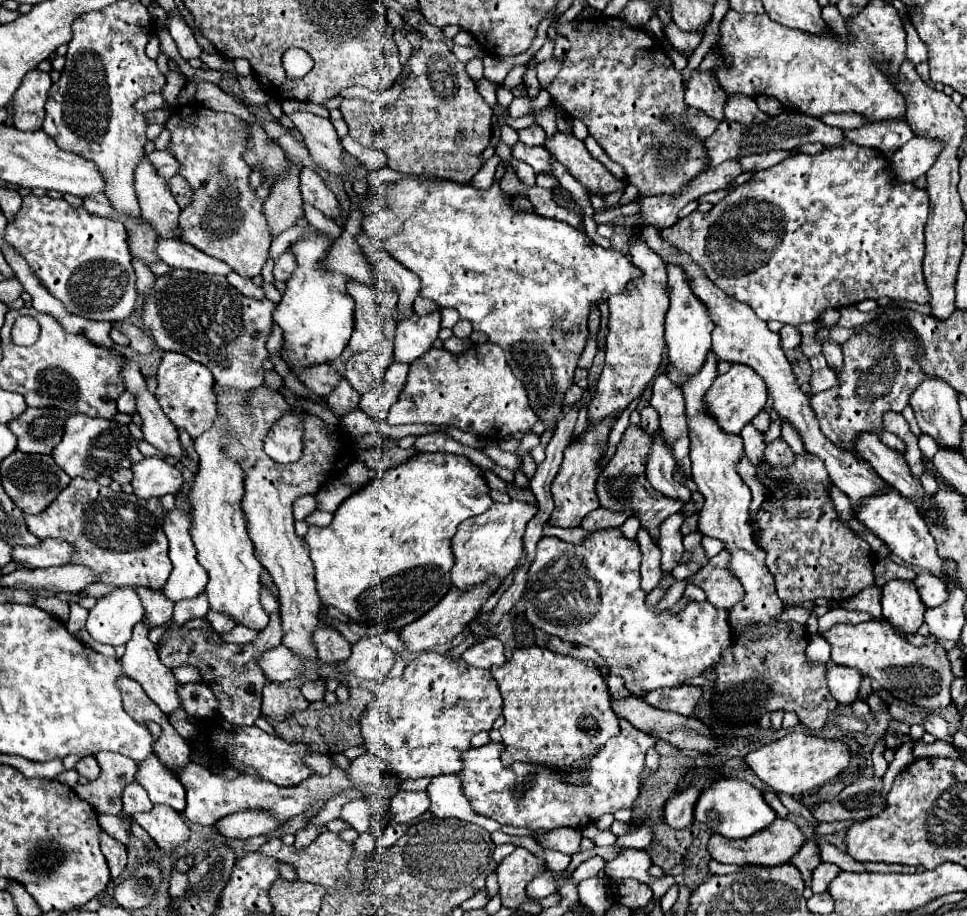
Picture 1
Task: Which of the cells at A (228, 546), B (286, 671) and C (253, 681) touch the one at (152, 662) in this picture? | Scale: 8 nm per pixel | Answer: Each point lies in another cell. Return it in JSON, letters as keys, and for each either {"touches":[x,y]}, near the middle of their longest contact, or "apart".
{"A":"apart","B":"apart","C":{"touches":[160,660]}}

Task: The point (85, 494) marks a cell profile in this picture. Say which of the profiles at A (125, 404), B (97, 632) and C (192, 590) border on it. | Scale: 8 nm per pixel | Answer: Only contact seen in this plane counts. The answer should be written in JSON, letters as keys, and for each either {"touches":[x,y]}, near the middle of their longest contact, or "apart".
{"A":"apart","B":{"touches":[126,586]},"C":{"touches":[168,550]}}

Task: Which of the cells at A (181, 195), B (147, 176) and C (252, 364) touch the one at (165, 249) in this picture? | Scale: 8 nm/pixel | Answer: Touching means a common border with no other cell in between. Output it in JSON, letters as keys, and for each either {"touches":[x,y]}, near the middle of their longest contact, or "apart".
{"A":"apart","B":{"touches":[165,238]},"C":{"touches":[199,270]}}

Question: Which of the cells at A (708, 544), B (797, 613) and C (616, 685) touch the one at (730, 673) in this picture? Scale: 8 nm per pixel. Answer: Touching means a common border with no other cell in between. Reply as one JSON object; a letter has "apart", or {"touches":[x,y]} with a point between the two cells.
{"A":{"touches":[716,538]},"B":{"touches":[787,621]},"C":"apart"}

